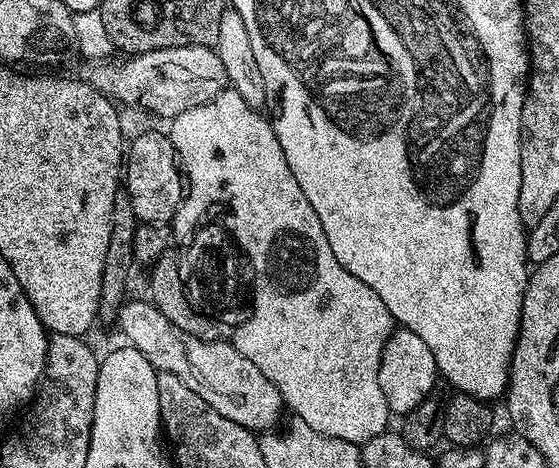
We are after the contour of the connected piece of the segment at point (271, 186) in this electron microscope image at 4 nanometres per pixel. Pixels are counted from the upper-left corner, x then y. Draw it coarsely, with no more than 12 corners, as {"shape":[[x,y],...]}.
{"shape":[[227,89],[168,134],[181,210],[234,207],[234,347],[316,433],[392,412],[388,305],[336,261],[273,123]]}

